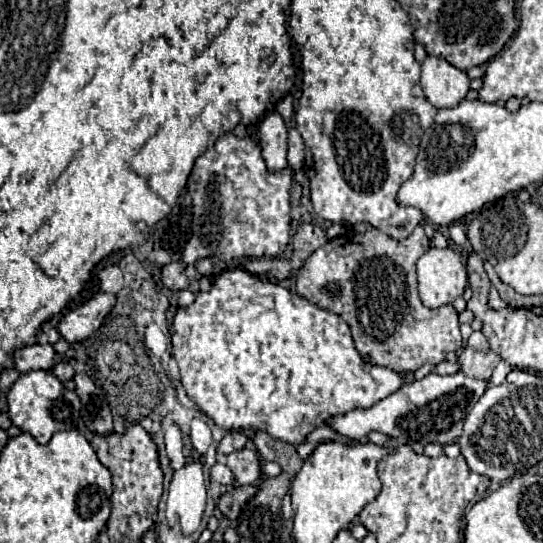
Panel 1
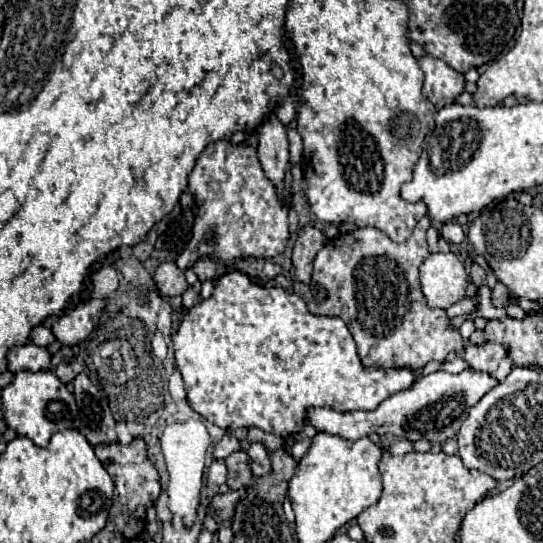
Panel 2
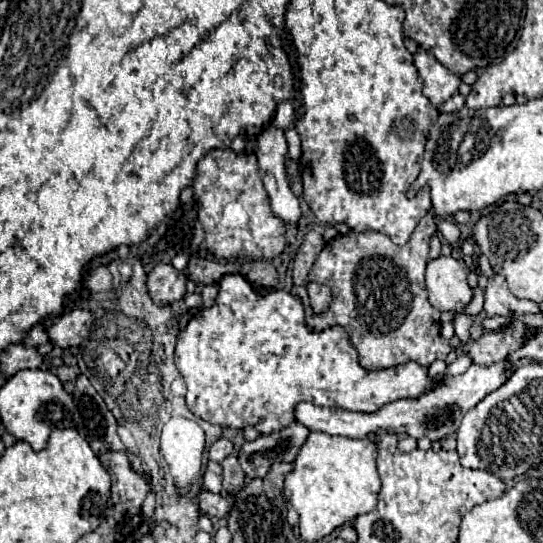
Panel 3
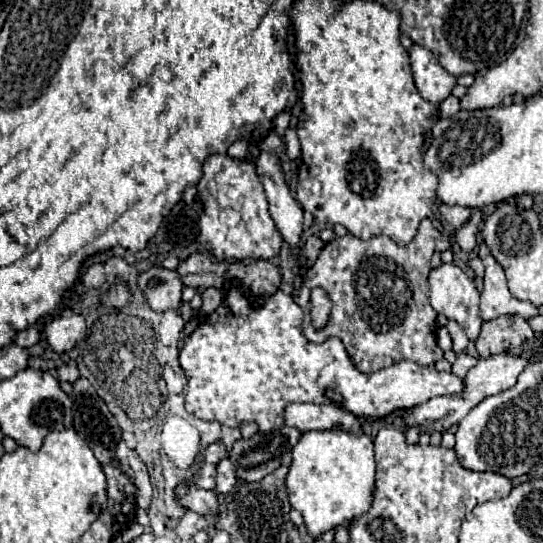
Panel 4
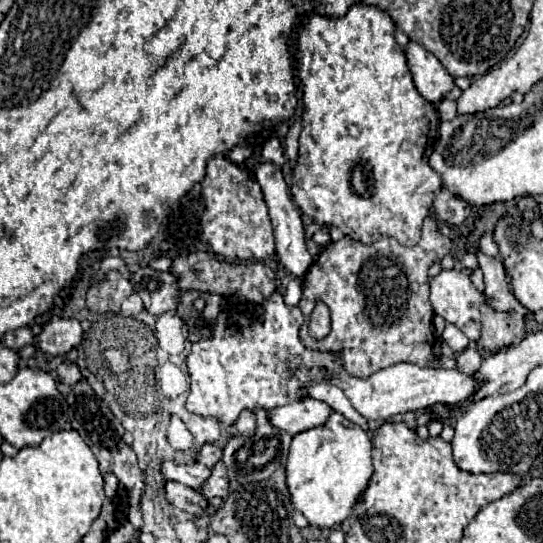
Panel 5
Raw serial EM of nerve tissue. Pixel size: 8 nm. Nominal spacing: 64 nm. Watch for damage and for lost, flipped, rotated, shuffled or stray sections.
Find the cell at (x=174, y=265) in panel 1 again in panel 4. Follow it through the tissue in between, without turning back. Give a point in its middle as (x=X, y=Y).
(x=163, y=288)

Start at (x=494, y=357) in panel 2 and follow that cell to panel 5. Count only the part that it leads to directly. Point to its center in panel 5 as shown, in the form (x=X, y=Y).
(x=499, y=329)

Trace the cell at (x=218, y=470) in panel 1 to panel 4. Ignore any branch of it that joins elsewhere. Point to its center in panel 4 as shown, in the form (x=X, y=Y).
(x=206, y=477)

